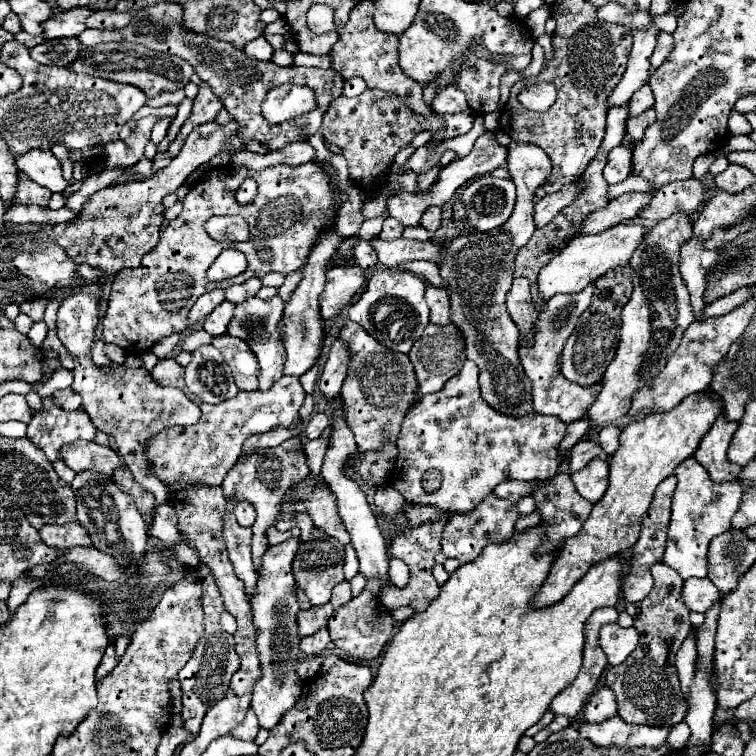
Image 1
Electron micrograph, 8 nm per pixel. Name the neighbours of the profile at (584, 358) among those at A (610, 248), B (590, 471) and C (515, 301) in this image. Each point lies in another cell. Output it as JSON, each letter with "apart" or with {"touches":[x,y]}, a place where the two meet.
{"A":{"touches":[611,270]},"B":"apart","C":"apart"}

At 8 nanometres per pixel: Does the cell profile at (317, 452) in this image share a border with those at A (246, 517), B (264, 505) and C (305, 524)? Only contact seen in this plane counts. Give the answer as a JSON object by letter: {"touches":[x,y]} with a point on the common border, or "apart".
{"A":"apart","B":{"touches":[305,452]},"C":"apart"}

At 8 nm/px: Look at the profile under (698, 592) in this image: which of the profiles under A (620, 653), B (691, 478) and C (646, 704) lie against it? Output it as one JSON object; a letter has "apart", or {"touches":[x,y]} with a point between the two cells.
{"A":"apart","B":{"touches":[695,577]},"C":{"touches":[682,597]}}

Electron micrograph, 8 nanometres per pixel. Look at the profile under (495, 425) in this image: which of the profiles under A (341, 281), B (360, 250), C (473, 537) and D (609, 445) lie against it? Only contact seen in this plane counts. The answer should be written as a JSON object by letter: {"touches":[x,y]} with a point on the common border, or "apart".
{"A":"apart","B":"apart","C":{"touches":[474,508]},"D":"apart"}

